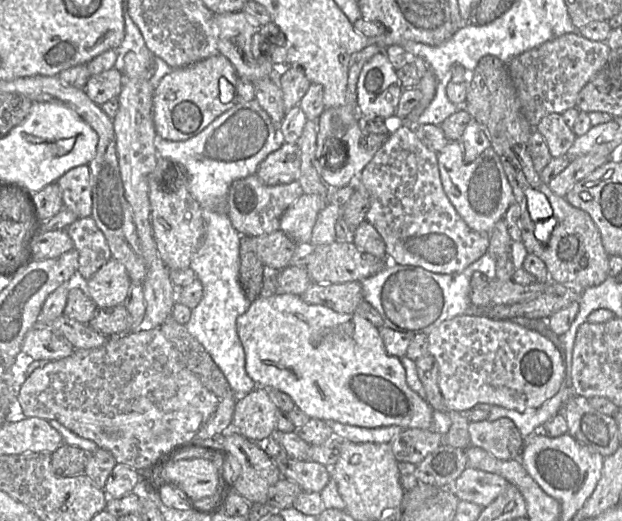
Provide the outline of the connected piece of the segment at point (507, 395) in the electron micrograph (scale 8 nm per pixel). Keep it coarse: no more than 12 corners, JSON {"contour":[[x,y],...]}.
{"contour":[[510,319],[428,333],[446,406],[517,411],[556,395],[564,357]]}

